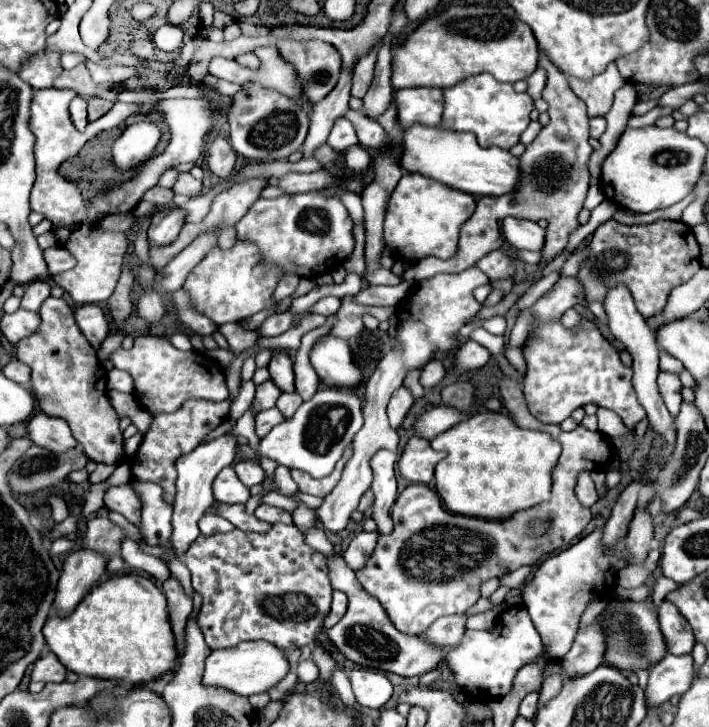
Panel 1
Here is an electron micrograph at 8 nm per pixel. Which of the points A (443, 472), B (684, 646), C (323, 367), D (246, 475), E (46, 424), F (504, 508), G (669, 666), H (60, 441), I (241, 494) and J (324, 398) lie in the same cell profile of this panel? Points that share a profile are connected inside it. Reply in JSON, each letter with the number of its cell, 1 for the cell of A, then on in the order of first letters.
{"A":1,"B":2,"C":3,"D":4,"E":5,"F":1,"G":6,"H":5,"I":7,"J":8}

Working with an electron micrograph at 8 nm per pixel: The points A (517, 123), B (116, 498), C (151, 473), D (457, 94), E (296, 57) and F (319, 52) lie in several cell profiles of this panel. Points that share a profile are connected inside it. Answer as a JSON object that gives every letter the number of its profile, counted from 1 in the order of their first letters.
{"A":1,"B":2,"C":3,"D":1,"E":4,"F":4}

